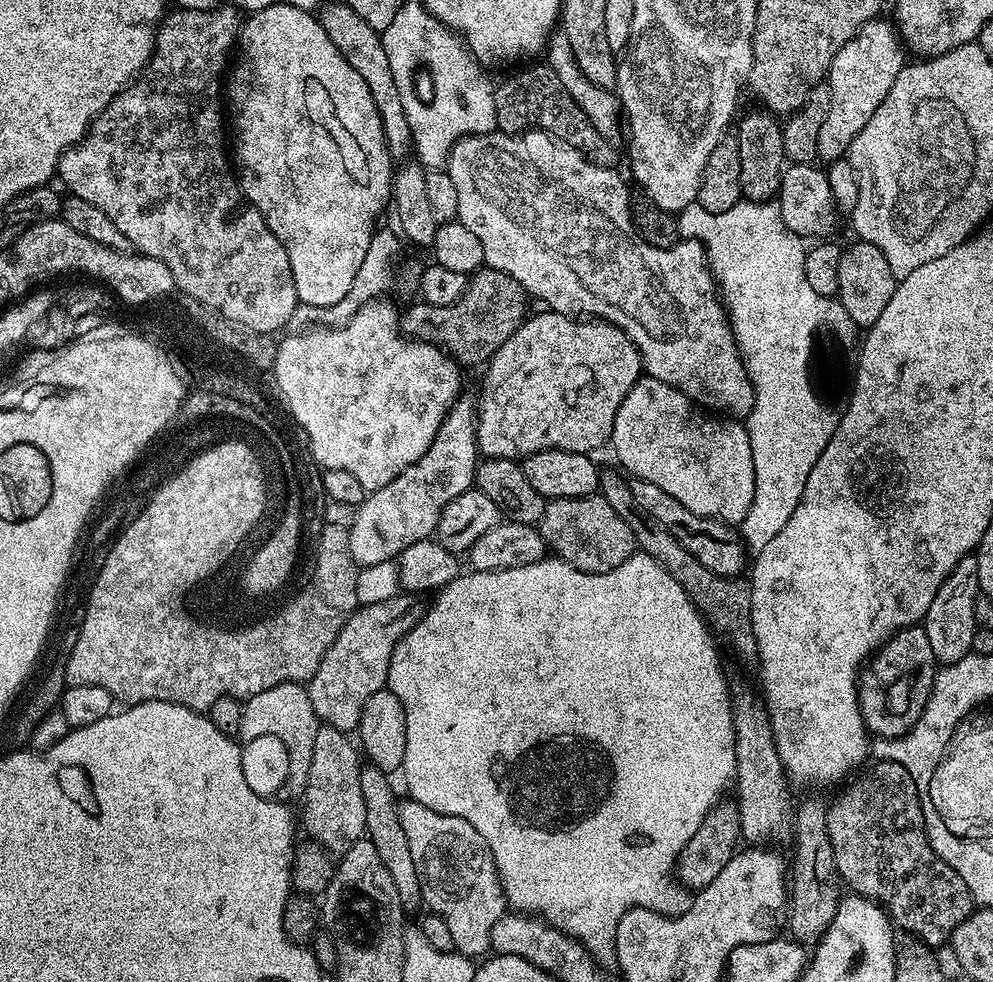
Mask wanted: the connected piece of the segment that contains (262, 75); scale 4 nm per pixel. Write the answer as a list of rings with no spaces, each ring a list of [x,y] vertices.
[[[280,3],[278,6],[266,6],[251,13],[243,21],[240,29],[238,56],[239,52],[244,61],[231,65],[230,75],[226,80],[226,100],[227,103],[228,100],[232,103],[232,108],[236,111],[236,152],[240,155],[240,168],[238,164],[240,190],[244,193],[244,199],[262,214],[266,226],[270,226],[270,230],[286,250],[286,258],[290,260],[290,274],[294,274],[297,301],[316,308],[333,307],[350,289],[354,274],[361,269],[371,238],[378,229],[376,219],[383,214],[384,207],[389,207],[390,204],[394,166],[388,153],[386,138],[382,134],[382,118],[378,114],[378,106],[374,106],[374,98],[370,98],[366,82],[362,82],[362,78],[346,62],[346,58],[338,54],[338,48],[334,46],[334,42],[330,42],[330,34],[326,34],[319,19],[309,12],[303,12],[301,8]]]

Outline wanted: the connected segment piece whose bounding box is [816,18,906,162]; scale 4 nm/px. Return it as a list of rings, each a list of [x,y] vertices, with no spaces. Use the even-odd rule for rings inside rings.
[[[883,18],[867,20],[859,30],[834,54],[834,62],[830,66],[826,83],[830,90],[830,111],[822,122],[822,130],[818,130],[817,157],[824,162],[838,160],[848,155],[848,147],[854,142],[858,130],[870,122],[870,114],[878,110],[882,98],[894,86],[894,78],[906,66],[904,60],[905,45],[900,33],[891,23]]]

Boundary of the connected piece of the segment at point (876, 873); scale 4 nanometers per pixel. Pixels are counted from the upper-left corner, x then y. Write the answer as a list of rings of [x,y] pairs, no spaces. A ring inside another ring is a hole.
[[[877,759],[875,763],[873,768],[865,767],[853,784],[845,783],[840,797],[828,804],[828,833],[836,872],[845,885],[852,887],[849,889],[853,893],[863,894],[883,905],[897,929],[905,928],[929,948],[939,949],[939,944],[947,945],[951,941],[952,931],[973,912],[972,892],[966,882],[958,878],[958,870],[942,862],[932,848],[926,831],[926,808],[921,793],[916,791],[916,780],[910,778],[906,766],[893,760]]]

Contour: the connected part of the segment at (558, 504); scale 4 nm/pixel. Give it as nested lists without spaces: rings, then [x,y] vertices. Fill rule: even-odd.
[[[599,494],[548,500],[538,525],[545,545],[559,559],[583,572],[609,572],[637,555],[636,539],[624,519]]]

